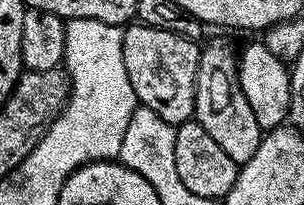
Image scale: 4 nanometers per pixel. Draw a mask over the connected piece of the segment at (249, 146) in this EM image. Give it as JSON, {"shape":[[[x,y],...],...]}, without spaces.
{"shape":[[[213,40],[201,48],[201,57],[197,67],[197,89],[195,90],[195,119],[201,123],[203,130],[215,138],[215,142],[231,157],[237,165],[246,164],[259,150],[263,130],[255,122],[255,114],[243,90],[239,86],[237,73],[237,56],[235,48],[221,40]]]}

